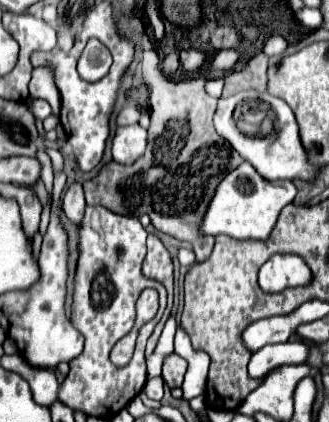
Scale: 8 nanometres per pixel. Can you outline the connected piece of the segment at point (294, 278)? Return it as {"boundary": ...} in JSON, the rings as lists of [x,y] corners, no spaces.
{"boundary":[[[275,254],[259,270],[259,286],[265,292],[281,292],[289,286],[309,286],[313,274],[303,258],[295,254]]]}

